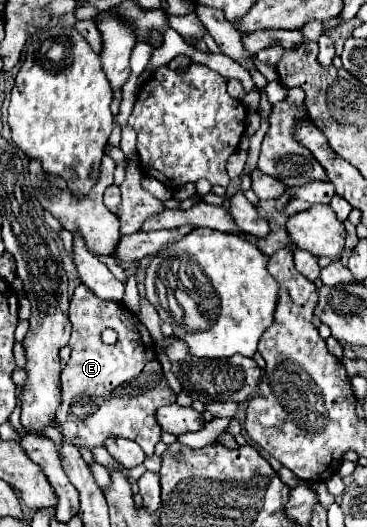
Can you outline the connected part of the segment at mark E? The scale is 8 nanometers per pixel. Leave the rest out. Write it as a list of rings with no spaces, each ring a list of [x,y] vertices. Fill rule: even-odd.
[[[87,285],[75,289],[69,319],[73,323],[69,339],[71,359],[61,371],[63,399],[59,413],[55,413],[65,437],[77,447],[87,449],[103,445],[107,437],[123,437],[135,441],[145,455],[153,455],[163,433],[155,413],[163,405],[175,403],[177,395],[167,385],[149,331],[123,303],[99,299]],[[105,329],[117,331],[119,337],[115,345],[101,341]]]

